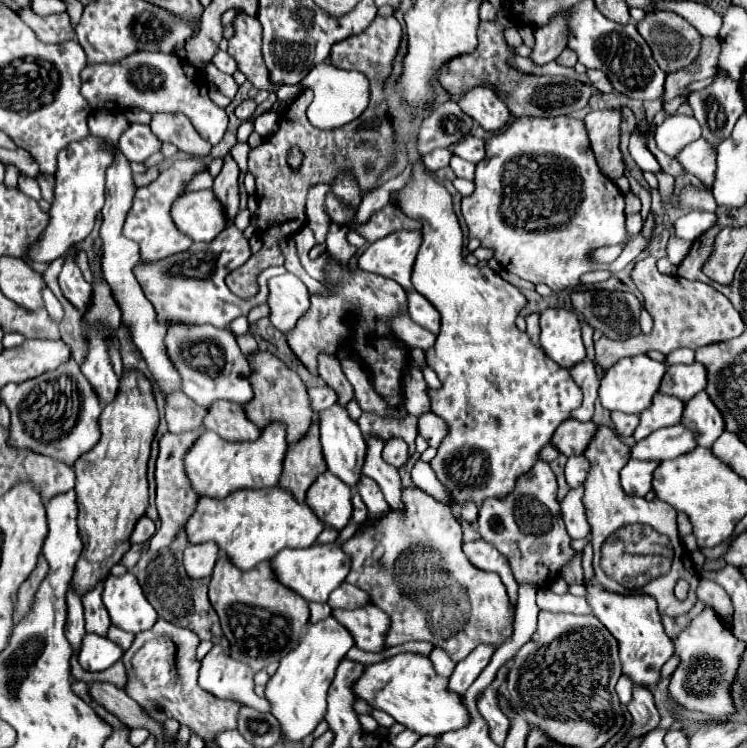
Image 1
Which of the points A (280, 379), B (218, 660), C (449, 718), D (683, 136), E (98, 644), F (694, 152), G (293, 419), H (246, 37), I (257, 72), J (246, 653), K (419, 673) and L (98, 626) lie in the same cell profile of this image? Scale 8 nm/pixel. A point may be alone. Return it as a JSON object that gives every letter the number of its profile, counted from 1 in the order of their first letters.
{"A":1,"B":2,"C":3,"D":4,"E":5,"F":6,"G":1,"H":7,"I":7,"J":8,"K":3,"L":9}

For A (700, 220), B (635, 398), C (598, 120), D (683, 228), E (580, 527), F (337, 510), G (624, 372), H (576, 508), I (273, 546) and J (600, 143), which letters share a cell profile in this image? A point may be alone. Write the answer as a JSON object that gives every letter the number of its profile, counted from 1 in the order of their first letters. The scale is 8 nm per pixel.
{"A":1,"B":2,"C":3,"D":1,"E":4,"F":5,"G":2,"H":4,"I":6,"J":3}

